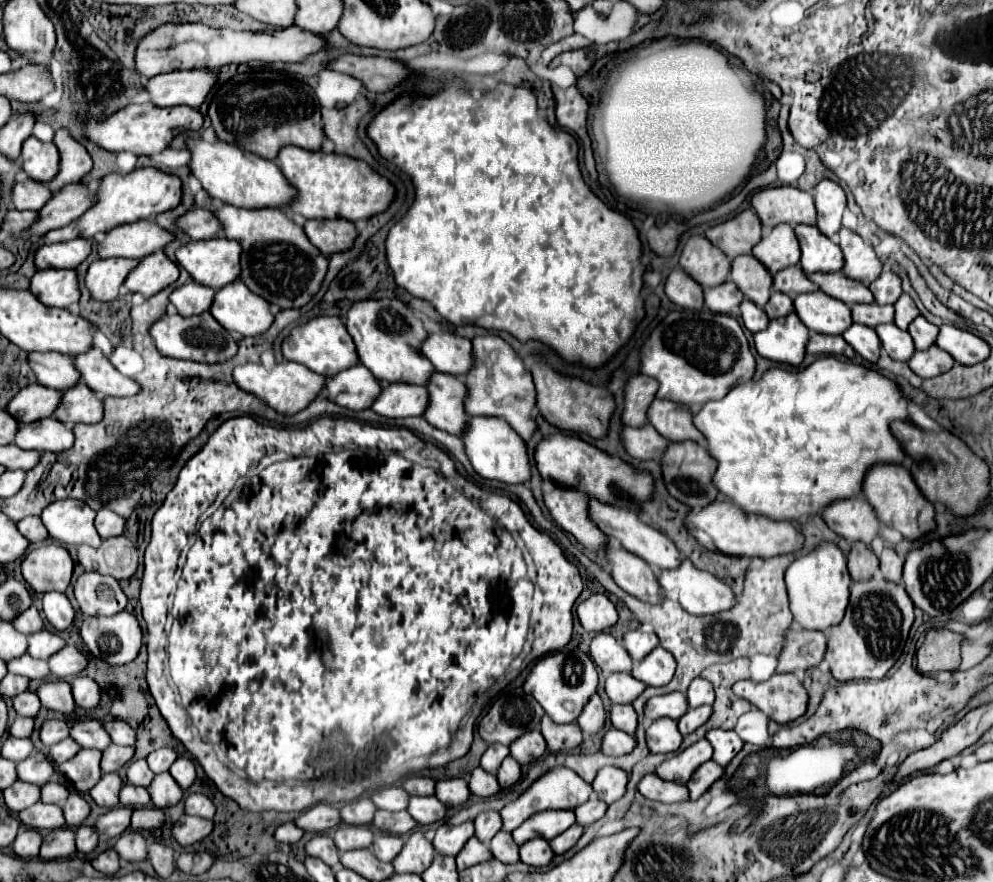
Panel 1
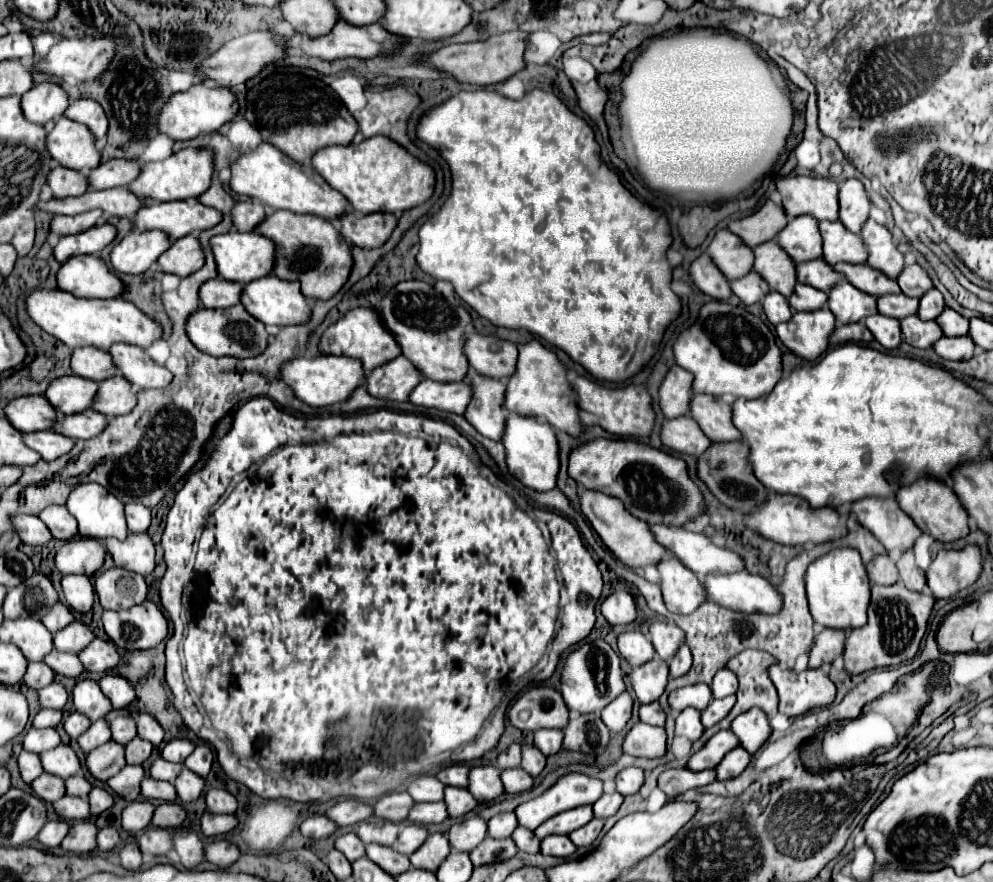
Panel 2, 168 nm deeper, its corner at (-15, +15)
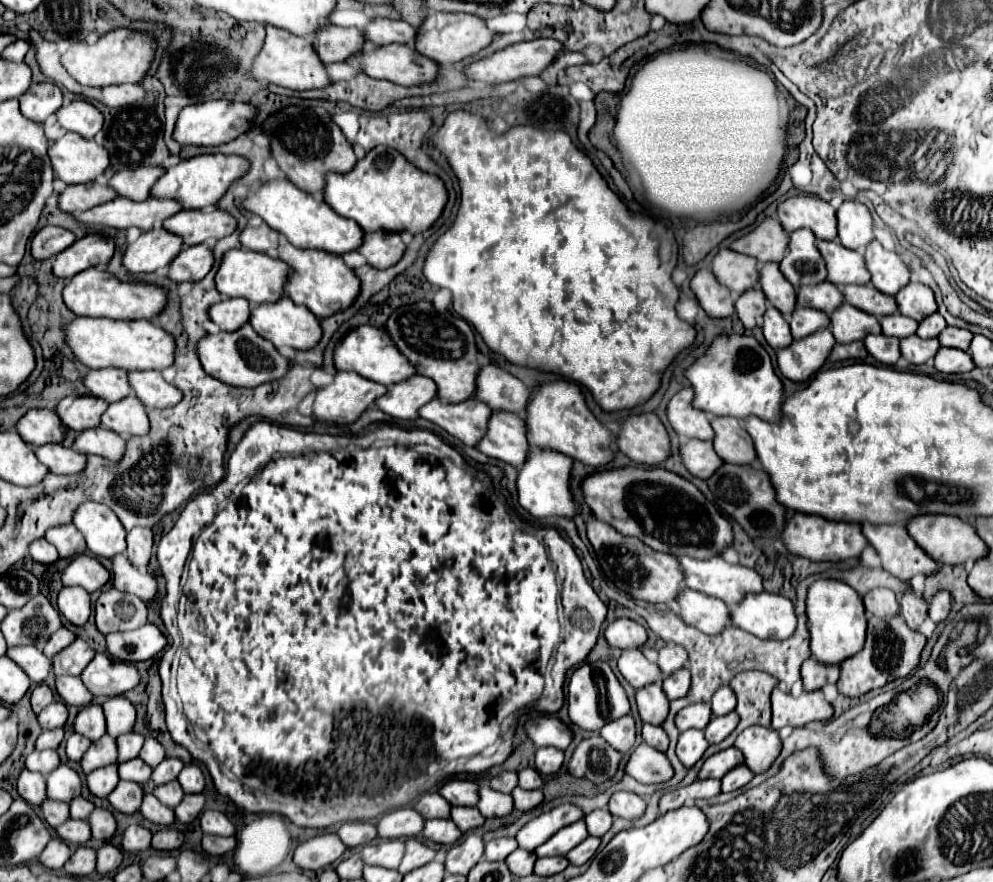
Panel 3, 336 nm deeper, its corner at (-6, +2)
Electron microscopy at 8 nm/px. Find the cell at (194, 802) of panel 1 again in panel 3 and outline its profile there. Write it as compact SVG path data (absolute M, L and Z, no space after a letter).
M203 811L199 821L201 821L201 829L203 829L203 833L221 835L221 837L235 835L235 827L233 827L233 823L231 823L231 821L225 817L225 813L221 813L221 811Z

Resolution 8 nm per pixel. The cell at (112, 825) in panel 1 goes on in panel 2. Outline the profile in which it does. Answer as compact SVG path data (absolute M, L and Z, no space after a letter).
M132 802L122 812L122 828L130 834L142 832L144 828L150 826L152 814L154 814L154 804L150 804L150 802Z

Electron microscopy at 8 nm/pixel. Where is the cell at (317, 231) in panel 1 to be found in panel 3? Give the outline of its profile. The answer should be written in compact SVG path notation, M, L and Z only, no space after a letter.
M373 231L373 233L365 233L363 235L363 245L361 249L357 249L371 267L375 269L387 269L391 265L395 265L403 251L405 251L405 243L401 241L399 233L391 233L391 231Z

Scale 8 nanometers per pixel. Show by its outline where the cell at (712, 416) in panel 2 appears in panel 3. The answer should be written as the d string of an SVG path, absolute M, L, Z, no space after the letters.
M711 417L711 427L715 431L713 447L715 453L725 463L751 465L755 461L755 449L749 433L743 429L741 421L735 417Z

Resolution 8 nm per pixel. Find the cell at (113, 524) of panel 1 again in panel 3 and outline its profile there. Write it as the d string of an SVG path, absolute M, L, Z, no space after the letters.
M135 527L127 533L127 555L135 567L149 563L153 549L153 533L149 527Z

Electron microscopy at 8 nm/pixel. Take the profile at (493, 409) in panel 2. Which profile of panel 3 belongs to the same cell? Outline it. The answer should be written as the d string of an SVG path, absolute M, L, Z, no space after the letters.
M493 411L487 421L487 433L477 443L477 451L487 457L511 463L513 467L521 467L527 459L527 437L525 423L519 415L509 411Z

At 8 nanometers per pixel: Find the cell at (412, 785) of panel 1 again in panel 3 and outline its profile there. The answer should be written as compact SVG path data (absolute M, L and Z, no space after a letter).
M453 779L453 781L447 781L441 789L439 789L439 795L445 797L451 805L467 805L467 807L473 807L477 803L477 783L473 781L459 781L459 779Z

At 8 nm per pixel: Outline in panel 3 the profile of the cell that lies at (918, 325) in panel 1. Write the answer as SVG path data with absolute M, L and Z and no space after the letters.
M945 327L943 333L939 333L939 343L943 347L955 347L961 351L969 351L969 343L971 343L973 333L967 329L957 329L957 327Z

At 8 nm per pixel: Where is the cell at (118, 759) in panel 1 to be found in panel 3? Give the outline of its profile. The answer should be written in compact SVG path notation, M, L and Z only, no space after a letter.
M131 759L131 761L125 761L119 765L119 777L125 781L147 783L151 777L151 767L141 759Z

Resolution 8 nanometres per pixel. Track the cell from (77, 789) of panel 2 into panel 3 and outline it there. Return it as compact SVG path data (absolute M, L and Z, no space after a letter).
M75 797L75 801L69 801L69 809L71 809L71 817L73 817L73 819L87 819L93 807L95 807L95 805L89 803L89 801L83 799L83 797Z

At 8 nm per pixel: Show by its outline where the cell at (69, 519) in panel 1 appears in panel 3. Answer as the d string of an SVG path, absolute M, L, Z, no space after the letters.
M85 501L73 515L73 525L85 537L87 549L95 557L111 559L125 551L125 527L117 515L103 503Z

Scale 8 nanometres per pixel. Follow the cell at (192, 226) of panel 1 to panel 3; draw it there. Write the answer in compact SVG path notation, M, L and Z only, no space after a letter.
M261 223L261 227L251 227L247 225L241 235L239 241L243 247L251 249L251 251L261 251L261 253L275 253L277 245L281 243L281 235L271 229L269 225Z

